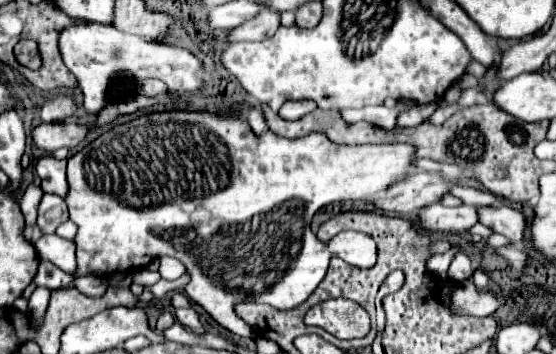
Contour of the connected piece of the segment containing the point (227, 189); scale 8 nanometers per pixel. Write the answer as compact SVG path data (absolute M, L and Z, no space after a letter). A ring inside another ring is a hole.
M174 109L140 115L102 133L68 159L68 193L64 201L70 219L78 225L74 239L78 249L78 273L108 275L146 267L160 255L174 257L186 265L186 275L194 279L194 297L190 299L202 305L228 331L240 337L254 337L250 325L234 311L234 305L240 301L266 303L280 311L288 311L302 305L314 293L326 275L330 257L342 257L346 263L360 269L376 265L378 249L370 235L345 230L326 245L310 231L310 217L322 205L340 199L364 199L384 191L396 177L408 173L412 153L414 147L404 143L336 145L322 133L286 139L268 129L264 135L256 135L240 111L216 113ZM228 225L238 225L238 231L240 227L250 227L252 247L246 245L240 233L238 245L212 245L210 239L220 227Z

